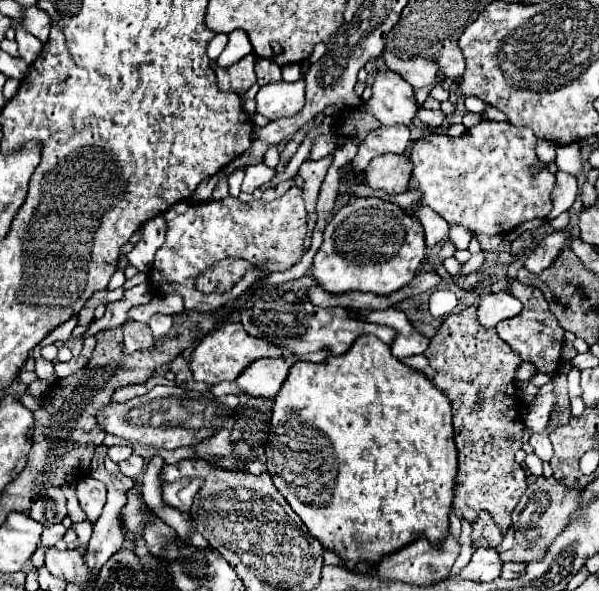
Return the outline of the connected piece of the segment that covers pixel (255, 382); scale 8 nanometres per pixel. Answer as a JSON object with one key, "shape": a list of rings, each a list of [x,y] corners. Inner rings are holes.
{"shape":[[[329,351],[309,353],[305,357],[279,357],[279,359],[255,359],[237,379],[235,385],[243,391],[243,397],[275,397],[281,383],[287,377],[289,367],[299,359],[319,363],[329,355]]]}

